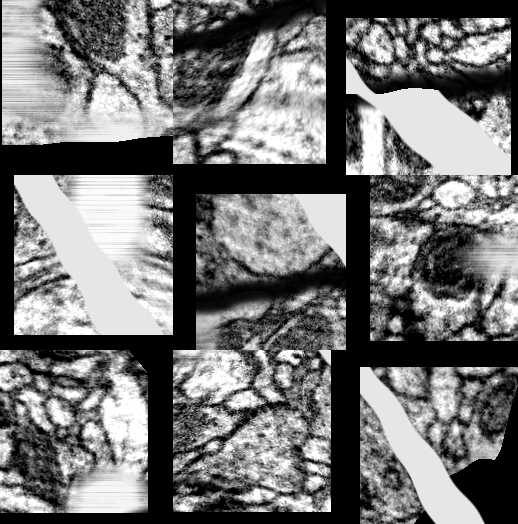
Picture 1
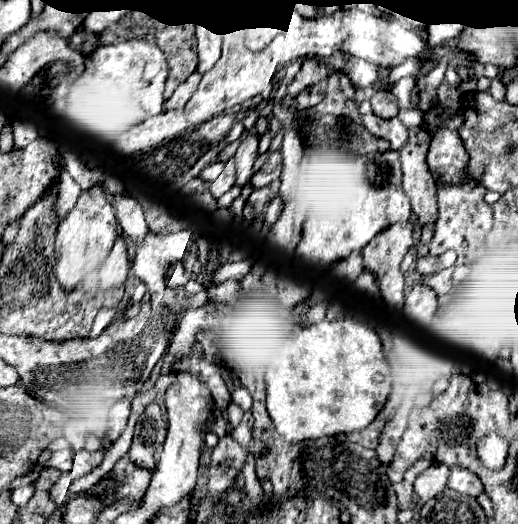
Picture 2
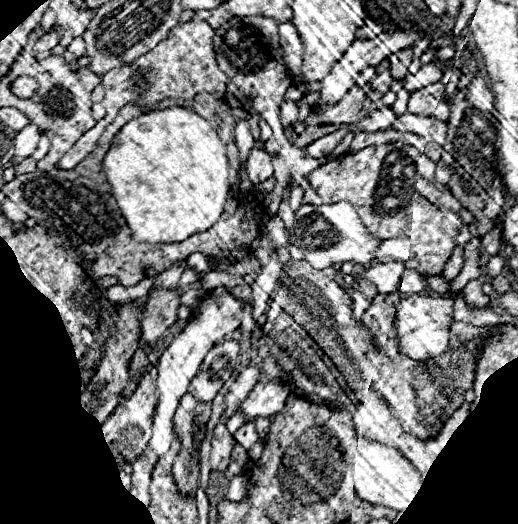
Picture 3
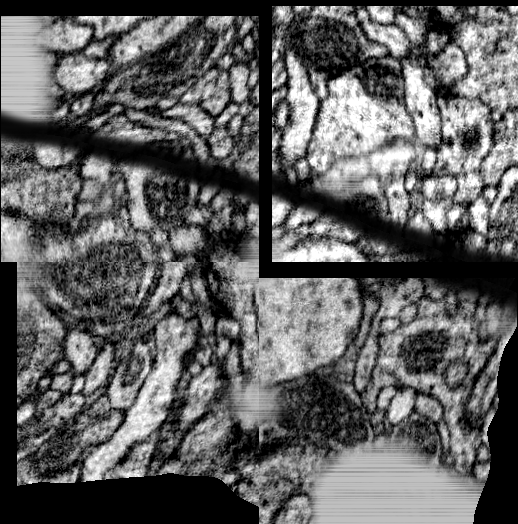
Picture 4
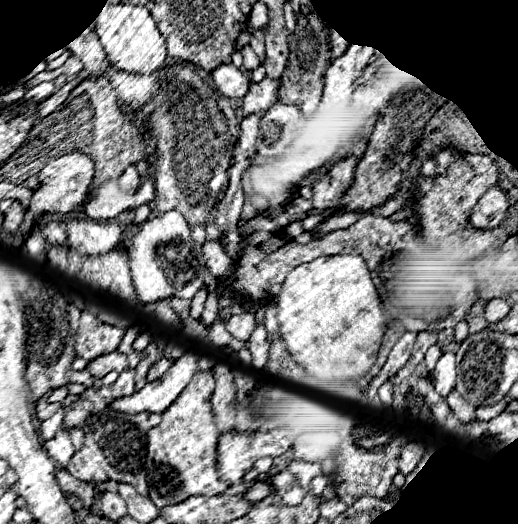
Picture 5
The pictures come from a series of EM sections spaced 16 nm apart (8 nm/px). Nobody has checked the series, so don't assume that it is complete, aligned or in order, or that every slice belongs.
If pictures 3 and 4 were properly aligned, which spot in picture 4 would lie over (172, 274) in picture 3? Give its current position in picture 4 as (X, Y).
(233, 357)

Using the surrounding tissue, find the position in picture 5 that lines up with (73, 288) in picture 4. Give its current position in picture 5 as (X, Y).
(193, 94)

